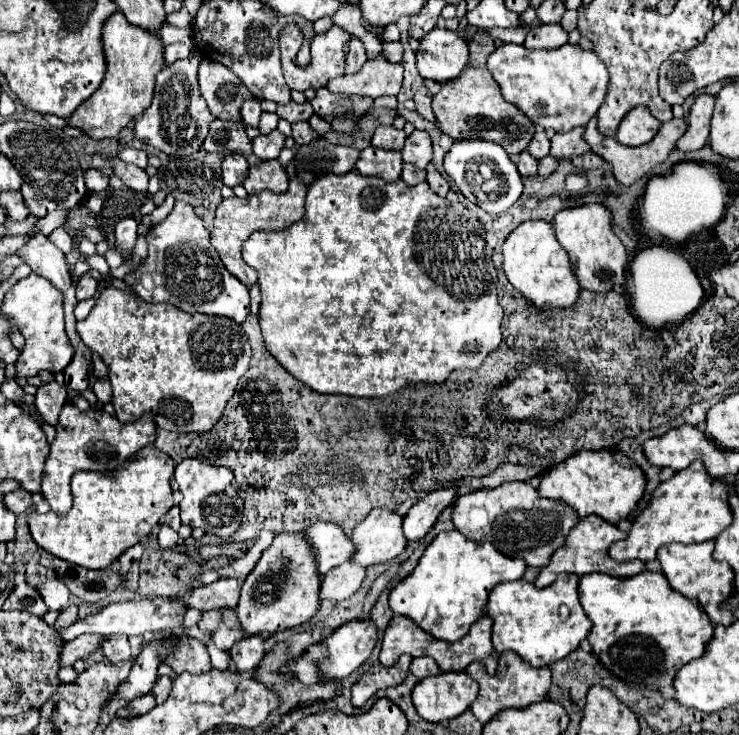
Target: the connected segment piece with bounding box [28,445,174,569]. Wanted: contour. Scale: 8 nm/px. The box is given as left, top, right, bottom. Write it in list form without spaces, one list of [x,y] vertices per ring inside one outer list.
[[[152,445],[140,449],[122,468],[106,472],[78,471],[72,477],[72,509],[68,513],[30,513],[30,533],[42,549],[56,557],[88,569],[104,569],[126,549],[150,535],[174,505],[170,477],[172,457]]]

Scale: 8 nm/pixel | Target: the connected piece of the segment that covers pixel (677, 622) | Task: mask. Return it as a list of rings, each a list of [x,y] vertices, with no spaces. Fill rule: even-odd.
[[[640,571],[632,577],[610,577],[606,573],[588,573],[582,575],[578,583],[580,603],[586,615],[592,621],[592,631],[588,633],[588,641],[592,645],[598,661],[616,677],[626,683],[636,685],[654,685],[654,687],[670,687],[676,673],[692,659],[702,657],[706,641],[714,633],[714,625],[710,619],[704,619],[700,603],[690,599],[674,589],[660,571]]]

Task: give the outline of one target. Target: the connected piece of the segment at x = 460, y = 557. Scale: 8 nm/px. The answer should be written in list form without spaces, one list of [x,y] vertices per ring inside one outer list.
[[[446,531],[426,547],[414,571],[390,589],[388,603],[394,615],[412,619],[436,639],[454,643],[462,639],[470,625],[484,615],[490,591],[502,581],[522,579],[526,563],[506,557],[490,543],[476,543],[462,533]]]

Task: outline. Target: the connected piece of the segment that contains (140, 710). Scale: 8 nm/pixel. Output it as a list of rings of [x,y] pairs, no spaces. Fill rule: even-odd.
[[[148,693],[146,697],[138,697],[130,701],[126,707],[118,709],[118,717],[138,717],[138,715],[148,713],[152,707],[156,707],[156,699],[152,693]]]

